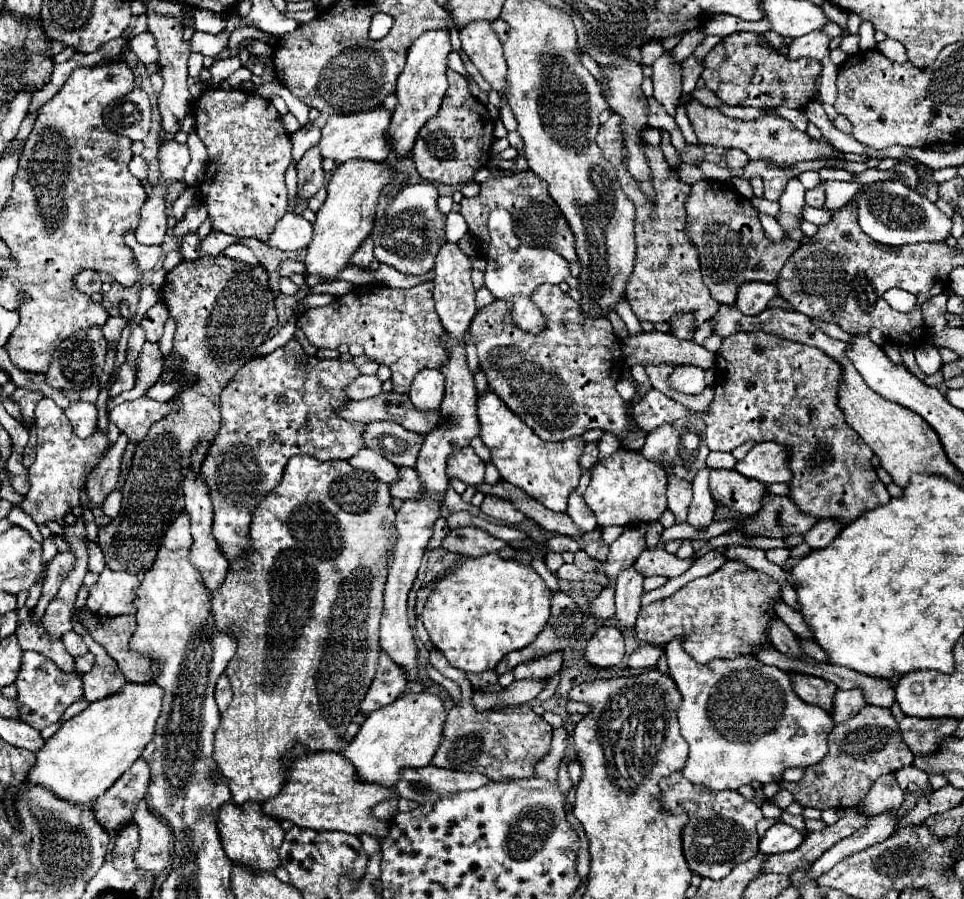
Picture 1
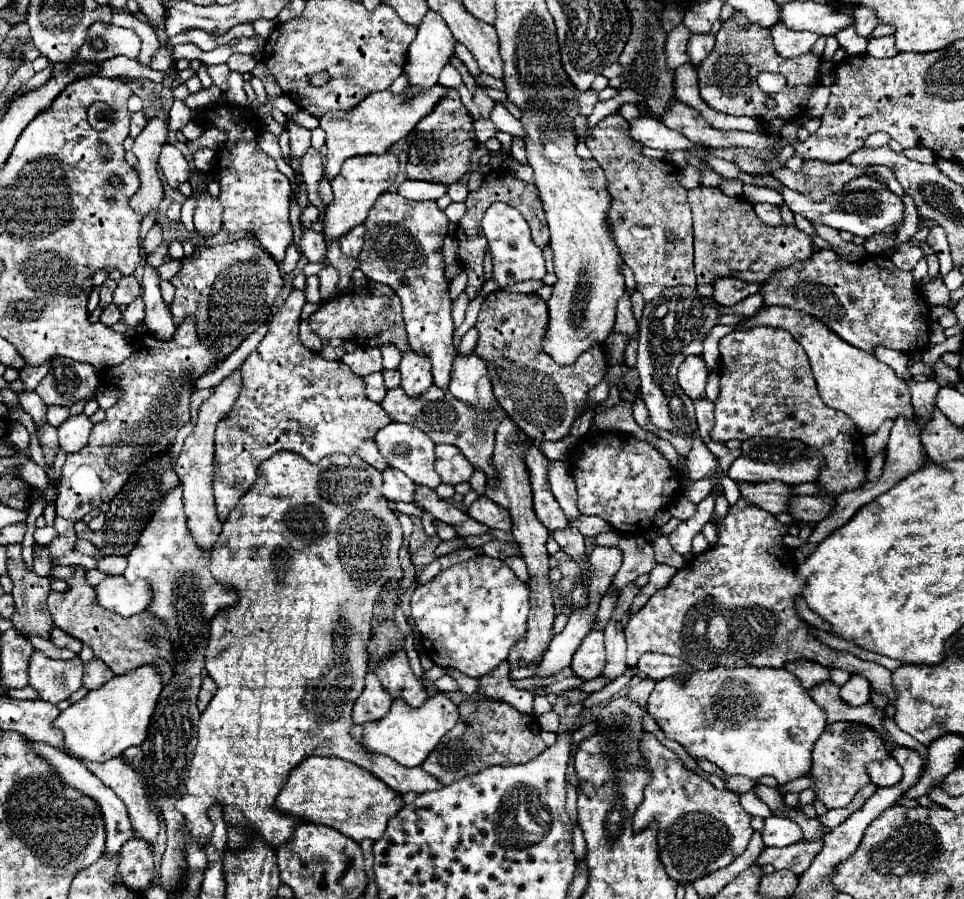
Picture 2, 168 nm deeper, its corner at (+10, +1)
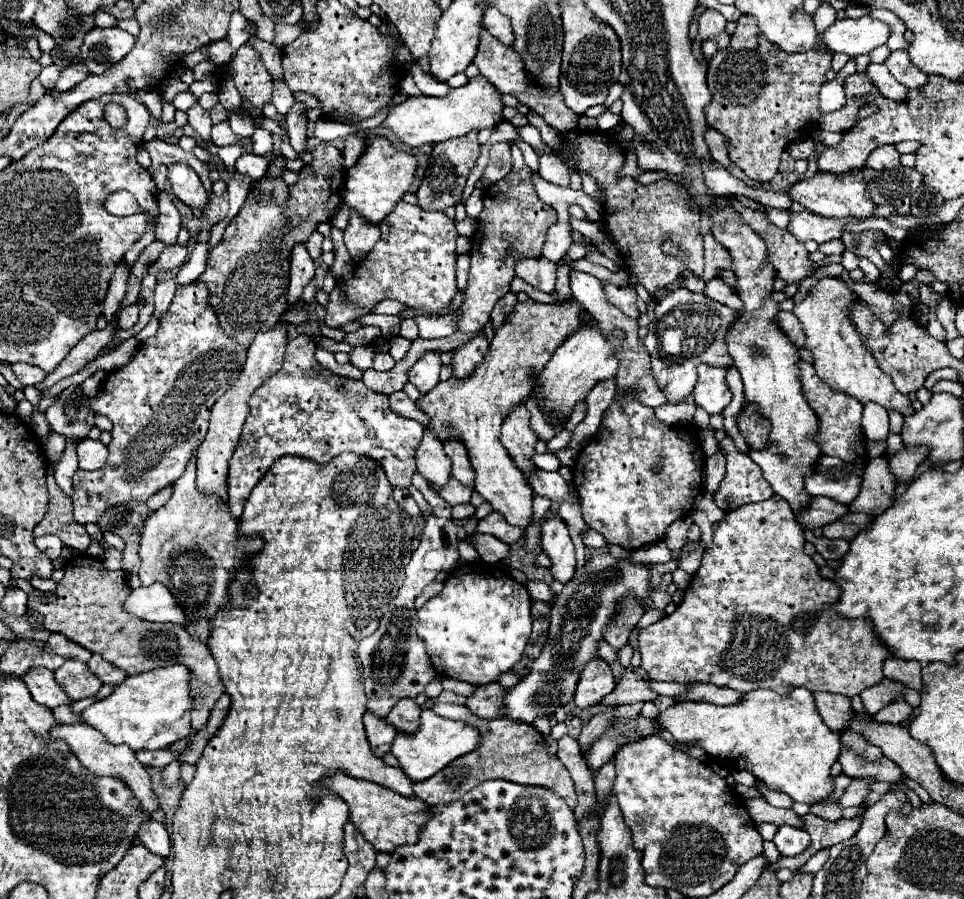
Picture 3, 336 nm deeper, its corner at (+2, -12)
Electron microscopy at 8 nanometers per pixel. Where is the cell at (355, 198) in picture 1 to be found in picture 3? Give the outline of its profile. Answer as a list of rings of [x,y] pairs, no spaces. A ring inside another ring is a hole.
[[[369,136],[367,148],[359,156],[359,162],[347,170],[345,182],[345,204],[353,206],[359,214],[363,214],[369,222],[379,224],[401,200],[401,196],[409,190],[415,180],[417,158],[409,152],[397,148],[385,136]]]

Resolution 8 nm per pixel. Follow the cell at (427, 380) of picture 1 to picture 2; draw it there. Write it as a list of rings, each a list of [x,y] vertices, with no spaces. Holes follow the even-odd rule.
[[[409,351],[403,355],[399,373],[401,373],[401,389],[409,397],[423,395],[433,385],[429,359],[425,355],[417,355],[415,351]]]

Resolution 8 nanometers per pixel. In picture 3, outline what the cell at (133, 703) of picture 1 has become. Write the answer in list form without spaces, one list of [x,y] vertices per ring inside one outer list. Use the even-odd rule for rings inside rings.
[[[183,664],[127,676],[111,696],[83,710],[83,718],[89,726],[105,734],[111,744],[125,742],[131,750],[159,750],[191,734],[193,696],[189,684],[191,672]]]

